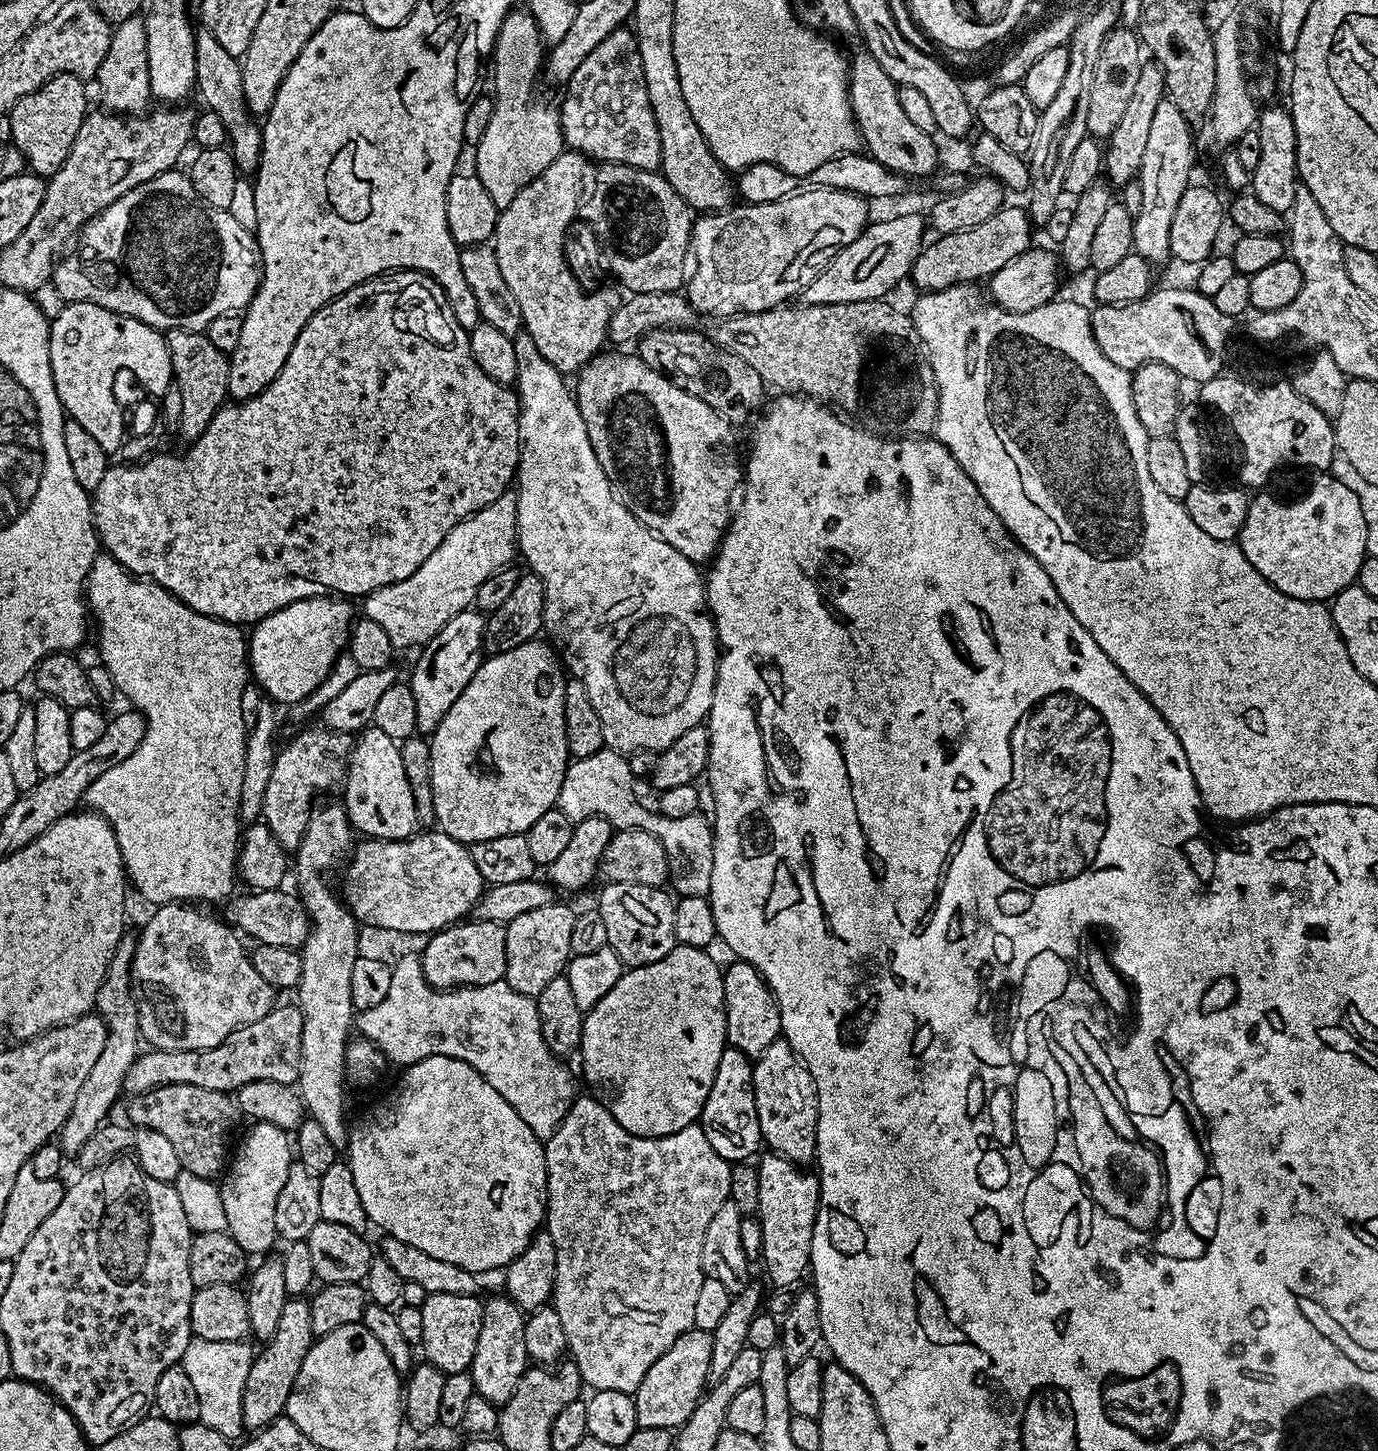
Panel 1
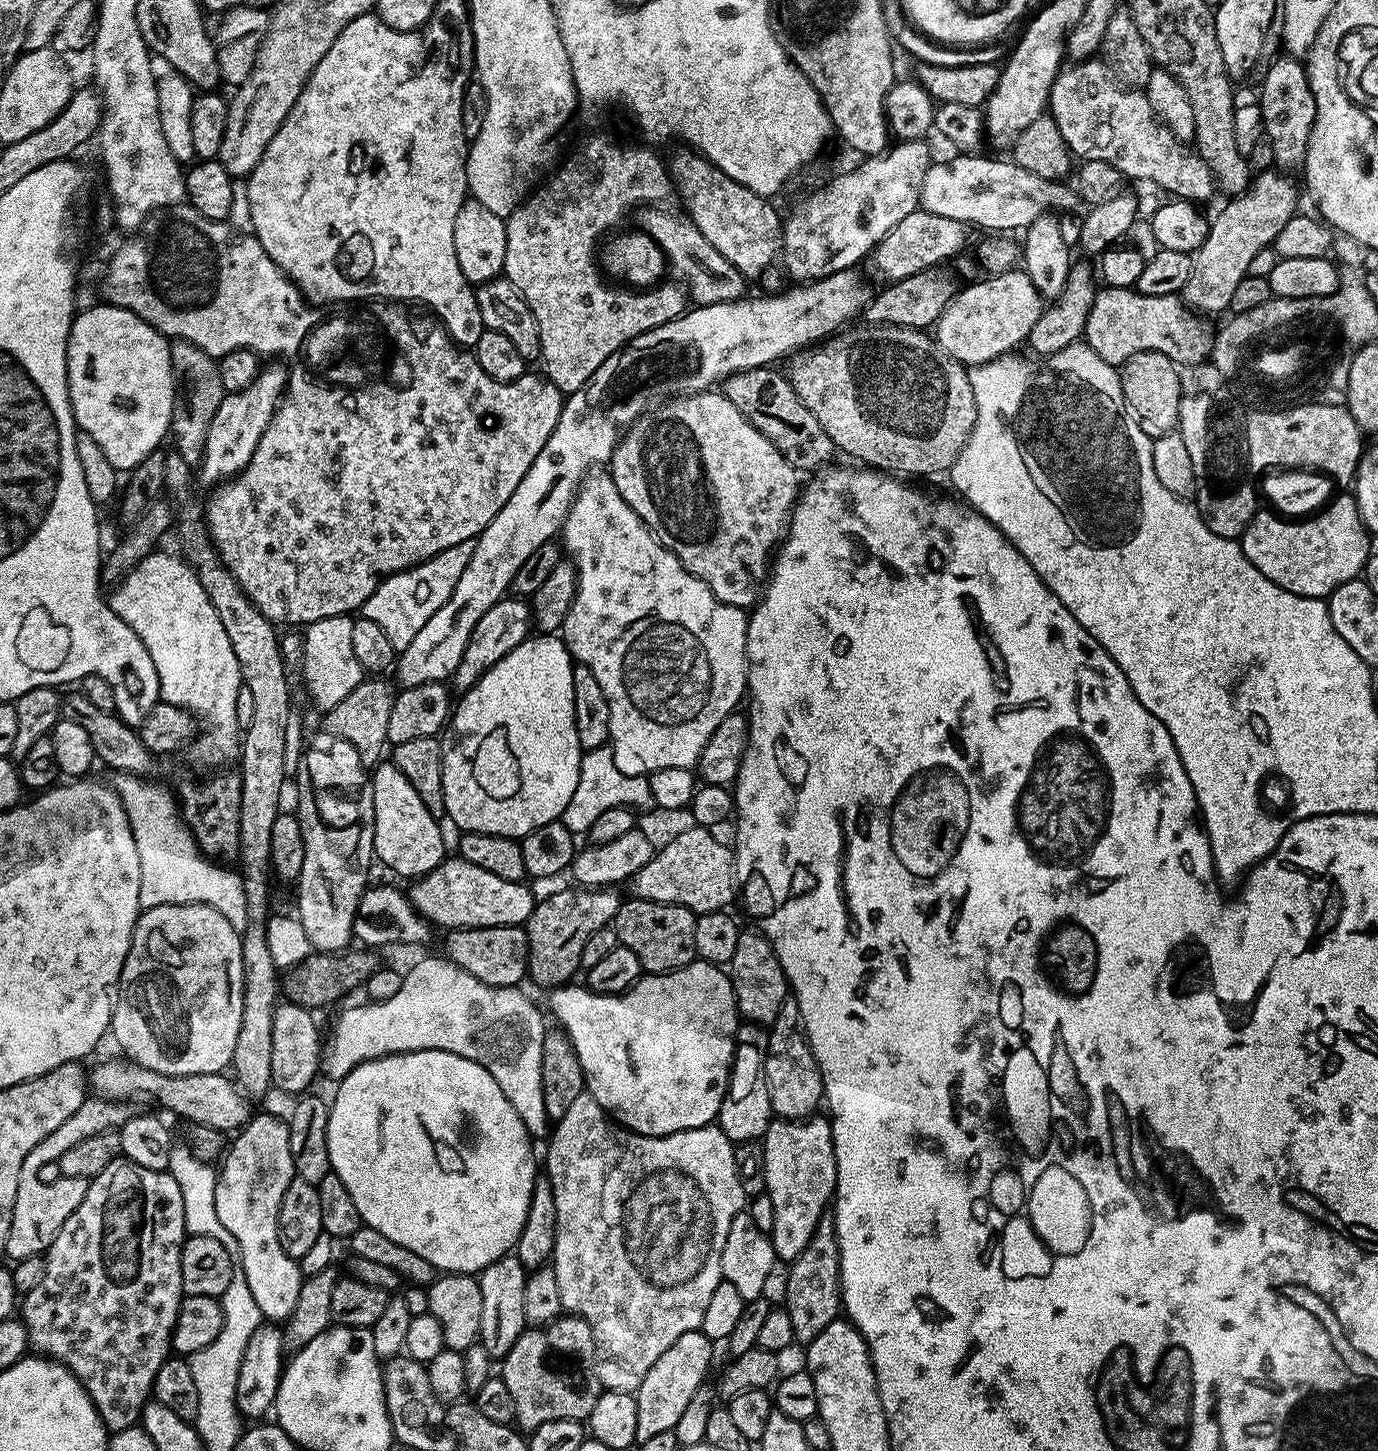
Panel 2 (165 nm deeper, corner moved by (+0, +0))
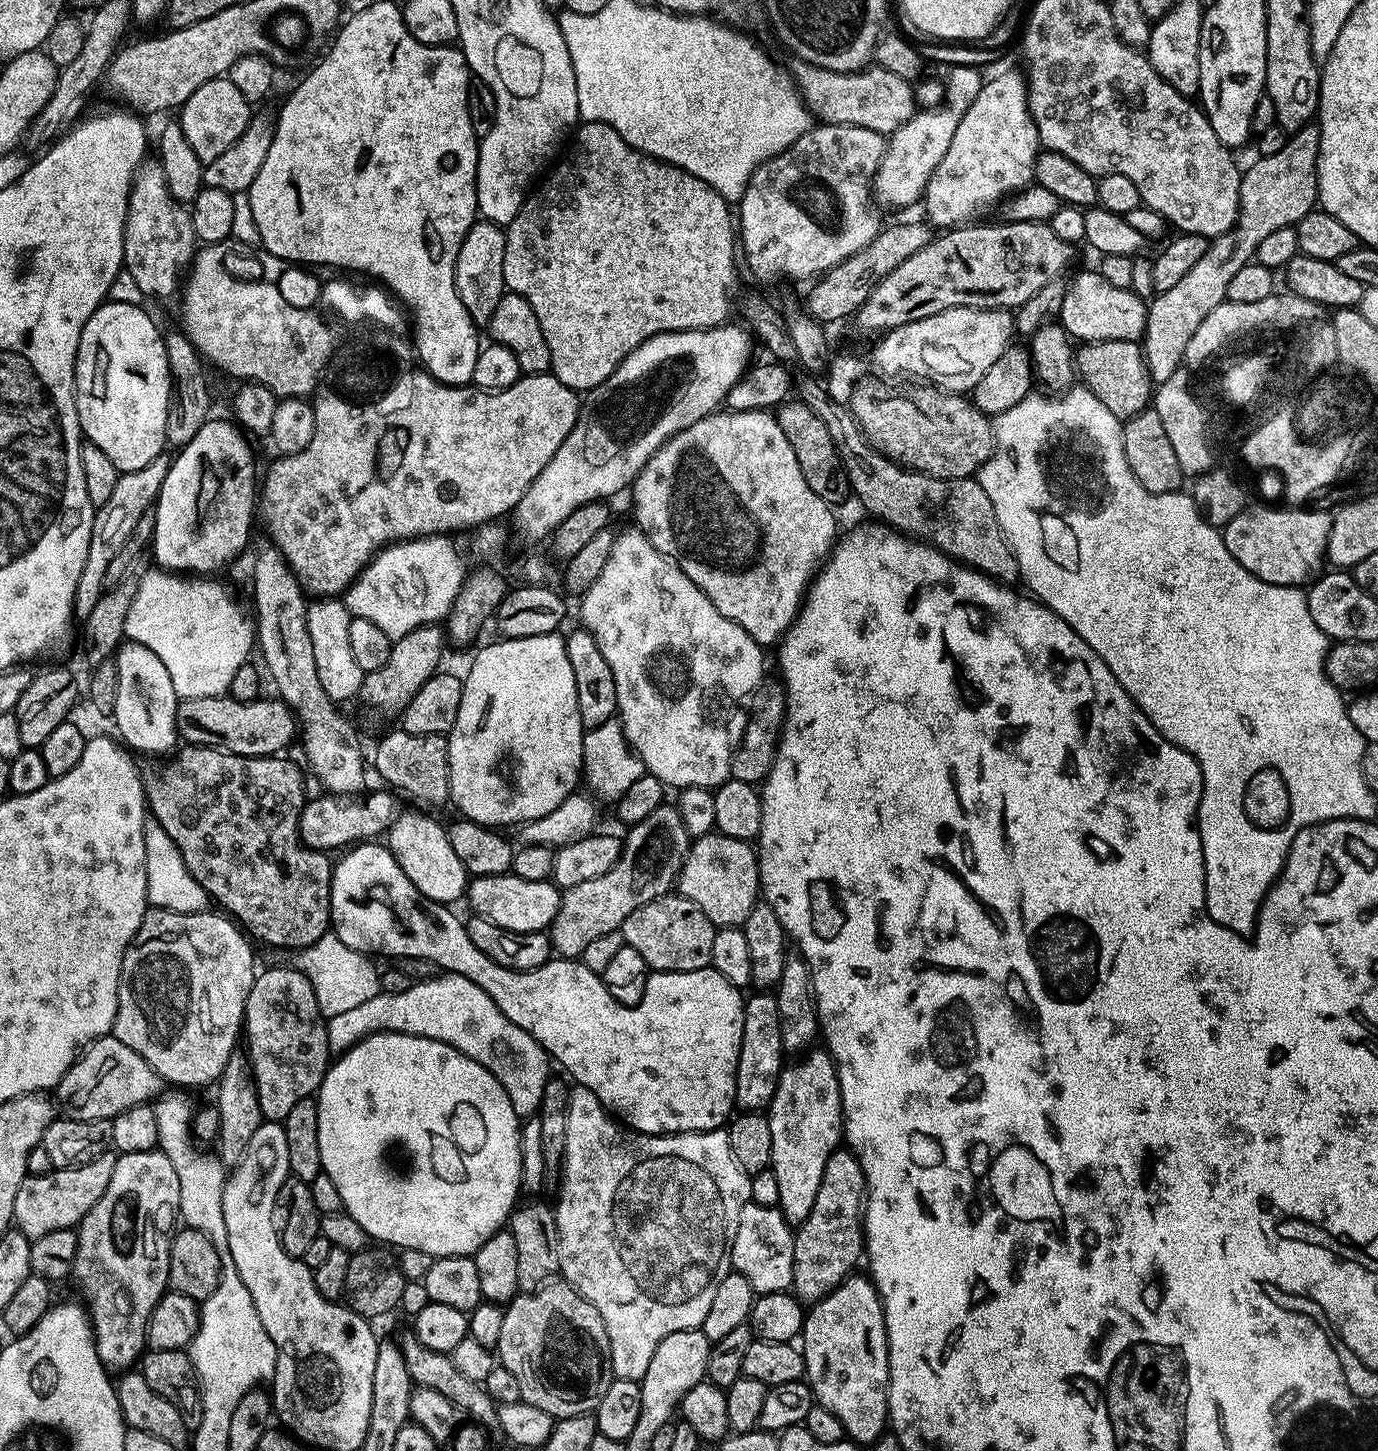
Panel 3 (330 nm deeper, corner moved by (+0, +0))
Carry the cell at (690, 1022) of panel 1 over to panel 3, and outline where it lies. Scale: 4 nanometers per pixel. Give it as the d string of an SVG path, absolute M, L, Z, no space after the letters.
M360 842L349 847L341 856L344 857L340 861L338 859L335 861L332 870L332 923L330 928L335 936L342 938L342 942L346 942L346 946L365 954L381 952L382 955L393 956L393 958L402 956L430 958L430 962L434 962L437 969L454 976L470 978L470 982L474 982L474 986L482 986L482 990L486 990L486 994L490 994L494 1006L498 1006L498 1010L502 1010L502 1014L506 1014L506 1018L510 1018L510 1022L514 1022L514 1026L522 1026L522 1030L526 1030L526 1034L534 1037L555 1063L557 1060L569 1072L567 1075L573 1081L576 1079L575 1083L579 1087L593 1092L603 1102L609 1113L617 1121L623 1122L631 1128L633 1132L648 1132L652 1136L662 1136L673 1132L709 1132L715 1128L725 1127L726 1121L733 1115L736 1102L736 1071L738 1070L738 1054L742 1046L745 997L742 995L741 989L726 982L726 978L722 978L722 974L718 974L715 968L709 966L702 970L690 970L689 972L652 972L646 982L643 998L631 1006L620 1004L612 997L610 990L604 985L603 979L576 958L553 958L548 963L529 972L498 966L498 962L494 962L494 958L482 954L482 950L478 950L478 946L474 946L465 921L459 920L452 913L451 907L426 898L416 889L414 882L410 882L410 878L406 878L402 866L398 866L394 854L383 843Z

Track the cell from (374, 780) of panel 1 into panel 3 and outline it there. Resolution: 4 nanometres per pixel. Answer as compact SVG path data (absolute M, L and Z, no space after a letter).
M401 811L387 830L386 846L394 854L398 866L402 866L406 878L410 878L410 882L414 882L416 889L426 898L452 906L459 896L461 899L467 893L469 874L458 859L458 854L454 854L450 847L448 830L443 823L440 825L420 812Z

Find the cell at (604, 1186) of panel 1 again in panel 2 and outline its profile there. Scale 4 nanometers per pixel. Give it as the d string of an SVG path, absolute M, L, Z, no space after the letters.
M588 1091L578 1094L578 1098L574 1098L574 1102L570 1105L570 1110L566 1110L566 1114L562 1114L562 1118L555 1121L554 1127L550 1132L548 1144L548 1169L546 1175L550 1186L554 1190L554 1210L558 1210L558 1218L556 1219L556 1237L554 1238L554 1250L552 1251L552 1259L550 1266L554 1270L554 1278L558 1282L558 1298L560 1299L560 1307L565 1313L580 1316L588 1323L590 1330L594 1334L594 1342L596 1343L596 1369L598 1370L598 1378L601 1385L605 1389L613 1392L631 1392L635 1393L636 1388L642 1382L642 1378L646 1378L646 1370L650 1370L650 1366L654 1366L654 1362L658 1362L658 1358L662 1358L662 1354L666 1354L666 1350L670 1350L670 1346L674 1346L674 1342L678 1342L678 1338L682 1338L682 1334L697 1331L702 1322L702 1314L706 1314L706 1305L710 1302L710 1294L714 1294L715 1287L720 1285L720 1251L722 1246L726 1246L726 1234L730 1234L730 1222L739 1212L745 1211L746 1197L742 1190L742 1182L738 1182L738 1170L734 1162L734 1154L736 1149L733 1141L726 1138L726 1134L719 1126L719 1123L713 1122L695 1128L694 1130L682 1130L675 1132L669 1136L643 1136L637 1132L632 1132L625 1128L623 1124L616 1123L608 1113L602 1110L602 1106L598 1106L598 1102L594 1102L594 1098Z

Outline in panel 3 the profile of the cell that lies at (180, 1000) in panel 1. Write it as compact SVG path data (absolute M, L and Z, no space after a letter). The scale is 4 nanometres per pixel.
M149 907L144 913L142 926L126 950L120 971L118 1006L112 1032L126 1042L130 1050L142 1054L161 1081L168 1083L169 1080L172 1086L181 1089L191 1084L211 1085L219 1081L230 1054L237 1051L246 998L254 979L253 945L249 937L227 915L216 912L176 913L170 909Z

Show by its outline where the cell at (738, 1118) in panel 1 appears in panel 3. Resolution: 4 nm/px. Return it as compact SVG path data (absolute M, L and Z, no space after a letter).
M749 995L744 1002L742 1046L738 1054L738 1070L736 1071L735 1107L746 1112L760 1112L772 1103L774 1090L778 1086L778 1078L786 1064L786 1053L782 1046L780 1015L775 995L752 995L756 996Z

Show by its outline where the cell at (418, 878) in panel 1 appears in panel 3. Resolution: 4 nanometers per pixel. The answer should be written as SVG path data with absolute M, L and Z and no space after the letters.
M511 874L478 876L469 883L466 901L475 915L511 932L543 932L551 929L560 909L562 892L551 879L530 882Z

